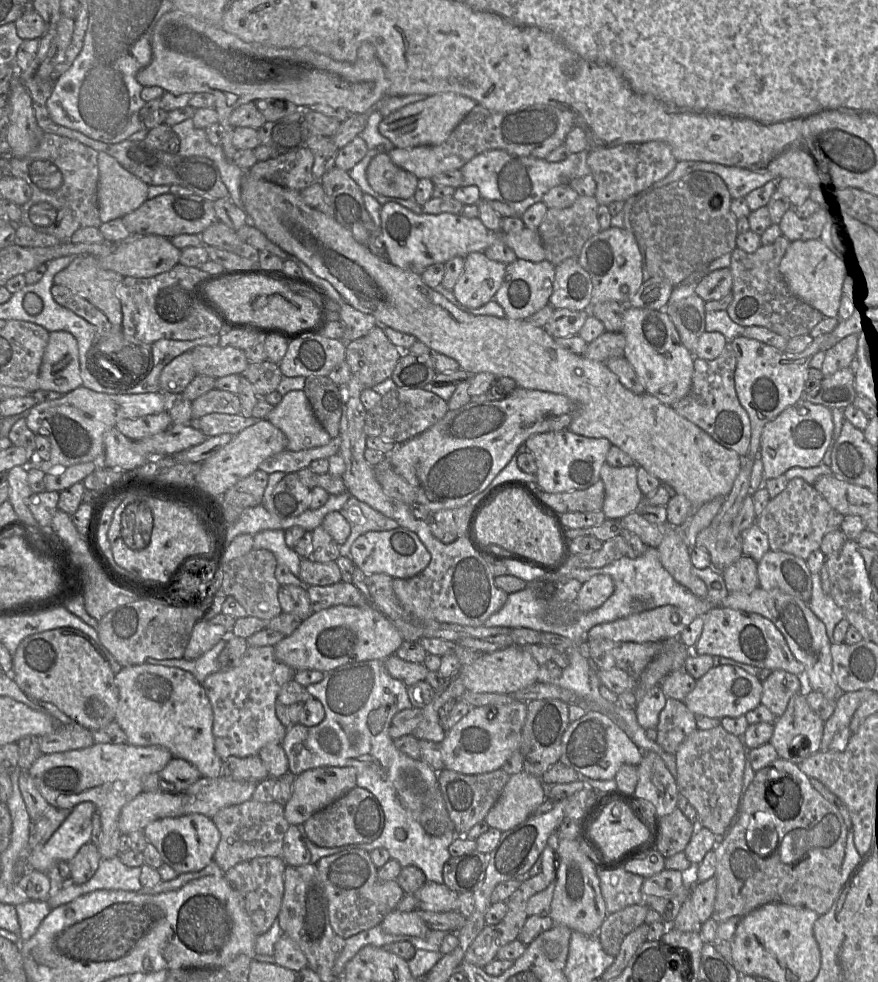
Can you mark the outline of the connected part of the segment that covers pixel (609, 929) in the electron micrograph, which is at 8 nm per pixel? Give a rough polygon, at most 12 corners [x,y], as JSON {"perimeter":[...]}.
{"perimeter":[[641,903],[608,914],[597,933],[615,957],[624,938],[645,923]]}

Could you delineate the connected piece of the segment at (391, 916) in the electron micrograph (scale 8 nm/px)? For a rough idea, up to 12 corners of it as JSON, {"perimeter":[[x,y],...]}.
{"perimeter":[[419,910],[389,912],[379,927],[388,934],[425,937]]}

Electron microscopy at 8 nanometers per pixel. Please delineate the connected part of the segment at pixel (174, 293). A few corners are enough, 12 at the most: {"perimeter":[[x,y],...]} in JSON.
{"perimeter":[[178,263],[116,288],[125,338],[142,345],[224,332]]}

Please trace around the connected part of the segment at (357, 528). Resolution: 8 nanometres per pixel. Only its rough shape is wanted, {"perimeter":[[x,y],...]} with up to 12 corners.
{"perimeter":[[351,496],[339,511],[351,531],[339,545],[349,557],[353,542],[369,531],[399,524]]}

